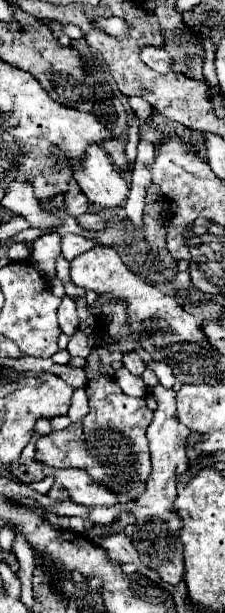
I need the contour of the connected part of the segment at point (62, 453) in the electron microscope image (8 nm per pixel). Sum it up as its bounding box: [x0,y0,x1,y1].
[34,376,154,498]

